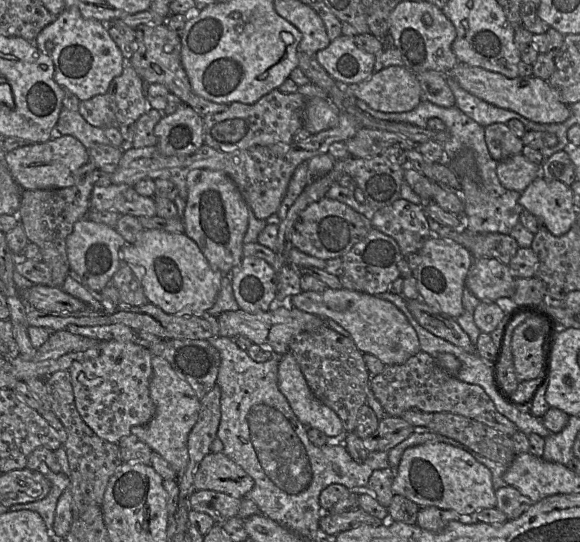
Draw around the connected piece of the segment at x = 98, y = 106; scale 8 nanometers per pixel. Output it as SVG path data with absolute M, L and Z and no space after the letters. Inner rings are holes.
M126 62L122 73L115 77L106 93L79 103L80 115L91 125L105 129L119 128L126 123L135 123L147 110L147 100L144 94L144 81L137 74L130 62Z

